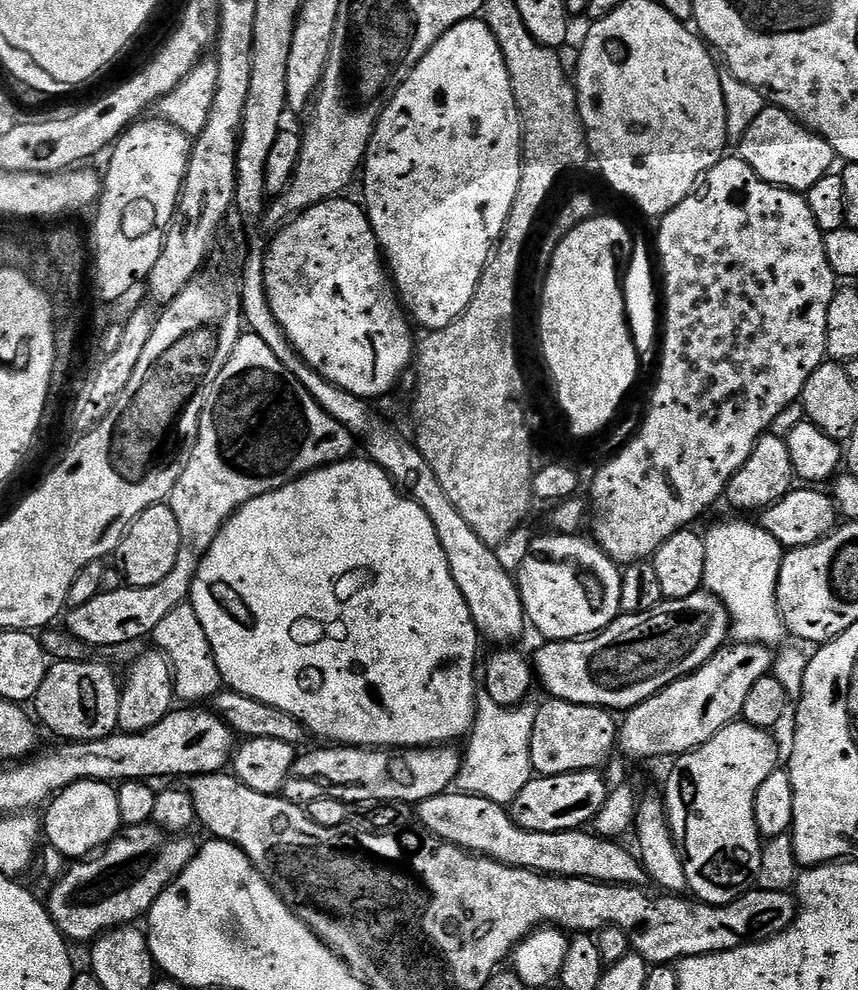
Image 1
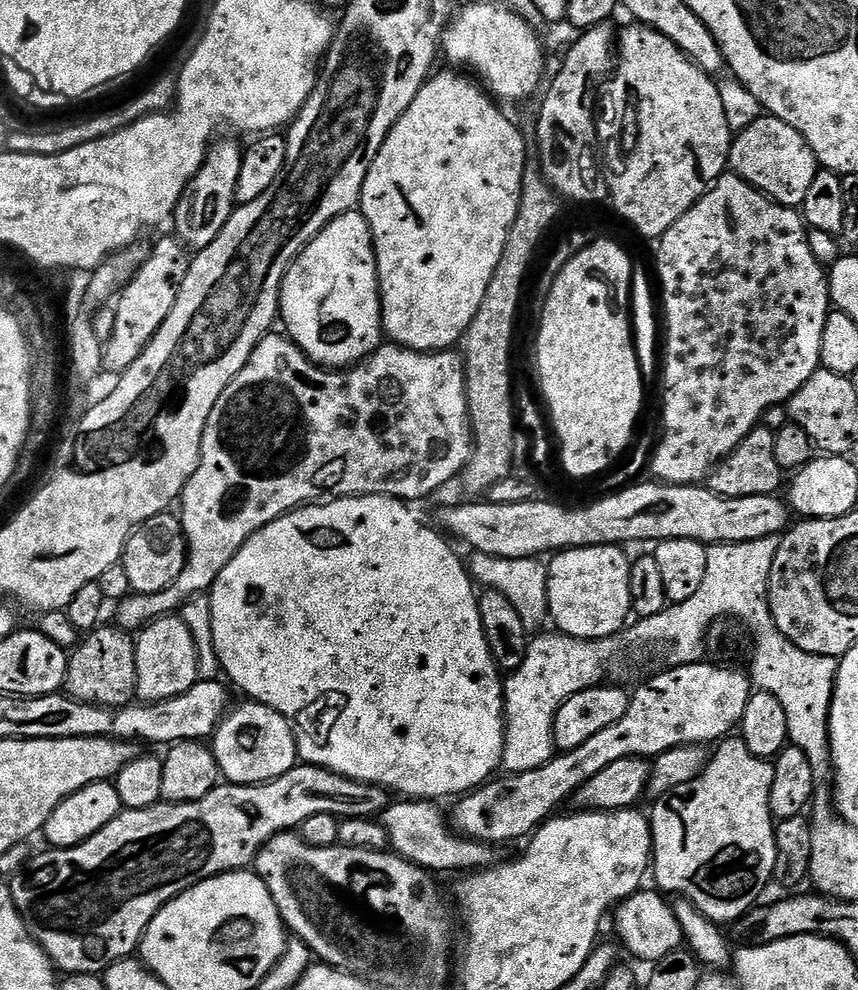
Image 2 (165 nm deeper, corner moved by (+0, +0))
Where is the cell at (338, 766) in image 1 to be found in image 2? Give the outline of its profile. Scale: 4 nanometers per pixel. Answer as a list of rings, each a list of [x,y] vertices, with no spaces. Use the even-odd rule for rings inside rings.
[[[300,762],[286,774],[282,774],[265,784],[230,784],[224,782],[217,786],[213,792],[206,794],[206,798],[198,798],[198,802],[190,802],[189,804],[161,802],[146,810],[134,810],[133,808],[122,810],[109,824],[102,826],[102,830],[98,830],[98,834],[94,834],[89,840],[82,841],[78,846],[73,848],[52,848],[47,850],[48,852],[42,853],[41,856],[34,857],[25,866],[24,873],[16,881],[14,879],[11,881],[12,901],[18,910],[18,914],[23,918],[28,933],[39,944],[40,949],[52,959],[53,965],[61,973],[94,972],[103,974],[114,962],[129,959],[139,949],[140,942],[144,938],[144,932],[165,904],[169,904],[174,897],[180,896],[187,888],[193,888],[195,884],[199,884],[201,880],[207,877],[221,876],[223,872],[239,872],[247,869],[255,861],[262,845],[279,832],[299,829],[300,824],[306,822],[306,818],[310,818],[310,814],[330,814],[337,818],[350,816],[372,818],[383,813],[389,803],[389,793],[385,789],[379,788],[377,784],[363,784],[357,780],[340,776],[328,768],[319,768],[313,764]]]

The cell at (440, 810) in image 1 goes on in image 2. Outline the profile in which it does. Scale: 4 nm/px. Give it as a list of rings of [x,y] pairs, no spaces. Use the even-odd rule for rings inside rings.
[[[400,798],[389,803],[382,813],[382,823],[391,851],[408,860],[427,872],[456,872],[455,874],[471,874],[477,870],[493,867],[497,863],[497,849],[491,844],[483,844],[481,840],[472,840],[469,836],[461,836],[446,819],[446,812],[439,803],[430,800],[414,800]]]

